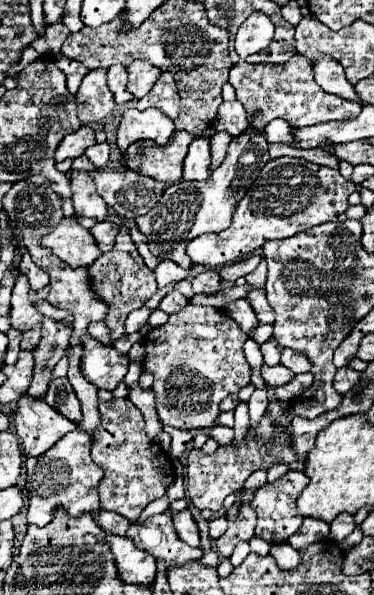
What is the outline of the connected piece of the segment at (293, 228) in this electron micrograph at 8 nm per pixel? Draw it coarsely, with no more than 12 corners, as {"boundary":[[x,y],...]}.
{"boundary":[[272,159],[226,231],[192,239],[214,269],[270,239],[344,223],[356,185],[336,169]]}

